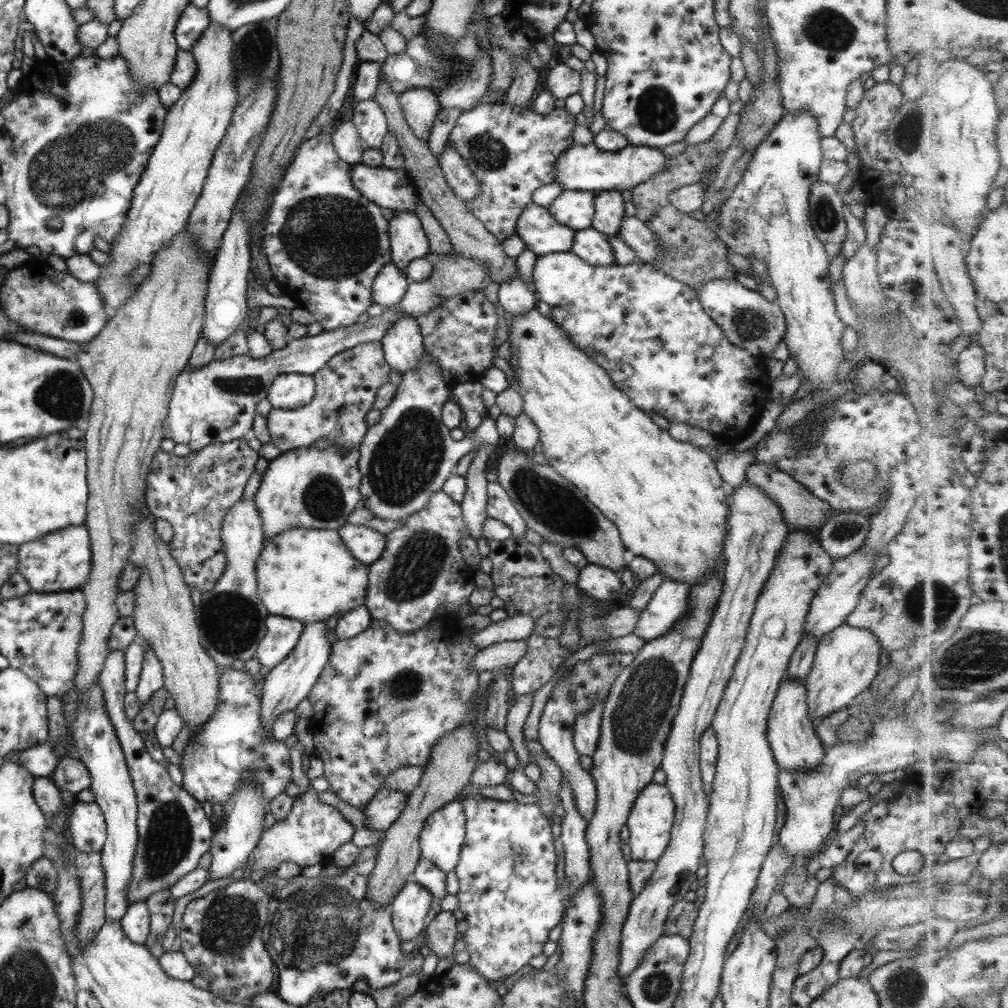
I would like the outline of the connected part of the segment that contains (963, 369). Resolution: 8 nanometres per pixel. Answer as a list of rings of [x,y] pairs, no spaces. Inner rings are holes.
[[[973,343],[960,352],[956,366],[962,382],[973,390],[981,387],[986,373],[986,352],[980,343]]]

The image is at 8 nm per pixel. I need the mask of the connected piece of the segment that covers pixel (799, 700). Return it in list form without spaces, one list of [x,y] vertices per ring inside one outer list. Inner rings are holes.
[[[785,676],[776,688],[767,717],[766,739],[779,769],[802,771],[814,767],[824,753],[824,746],[815,734],[812,722],[806,717],[804,684]]]

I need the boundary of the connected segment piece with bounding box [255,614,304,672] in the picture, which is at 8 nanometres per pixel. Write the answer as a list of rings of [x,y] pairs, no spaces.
[[[267,615],[266,631],[256,648],[255,657],[264,672],[274,668],[296,647],[304,624],[284,616]]]

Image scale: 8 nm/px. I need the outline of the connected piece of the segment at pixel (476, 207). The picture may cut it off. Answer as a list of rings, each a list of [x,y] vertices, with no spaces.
[[[503,100],[480,103],[461,111],[447,140],[478,180],[479,192],[465,202],[495,240],[501,242],[516,234],[516,224],[531,195],[540,186],[555,180],[559,155],[572,144],[575,119],[564,107],[536,113],[525,107],[512,107]]]

